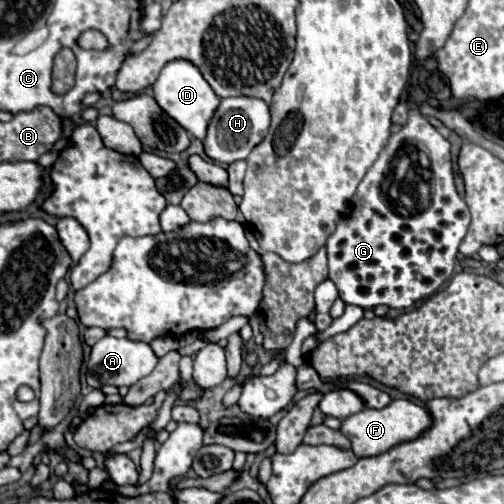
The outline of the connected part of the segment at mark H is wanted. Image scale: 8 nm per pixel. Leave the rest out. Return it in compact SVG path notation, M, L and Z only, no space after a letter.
M250 96L222 98L206 130L204 152L208 158L216 162L230 164L236 160L244 160L252 152L252 148L264 140L268 126L270 126L270 114L268 114L268 104L264 100Z

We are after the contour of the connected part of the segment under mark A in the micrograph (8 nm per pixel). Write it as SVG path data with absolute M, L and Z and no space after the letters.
M106 336L102 340L98 340L92 346L92 354L90 360L86 364L86 380L92 388L102 388L106 384L114 384L114 386L132 386L136 384L140 378L148 376L154 366L156 366L158 358L152 352L150 344L146 342L134 342L130 338L114 338L114 336Z

